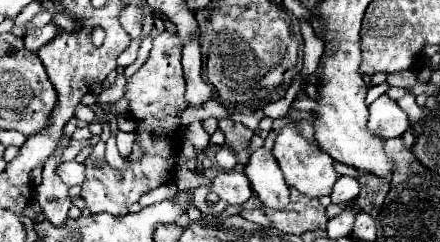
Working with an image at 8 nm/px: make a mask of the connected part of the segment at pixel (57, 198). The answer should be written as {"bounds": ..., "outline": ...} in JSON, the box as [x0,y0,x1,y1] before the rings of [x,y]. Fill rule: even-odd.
{"bounds":[34,136,72,226],"outline":[[[64,136],[60,140],[58,148],[54,150],[54,154],[44,164],[42,184],[36,186],[36,198],[34,200],[40,204],[46,220],[50,220],[54,226],[60,226],[60,224],[66,222],[68,208],[72,206],[72,198],[68,194],[68,186],[54,174],[56,166],[60,164],[60,154],[68,146],[68,142],[70,142],[68,136]]]}

